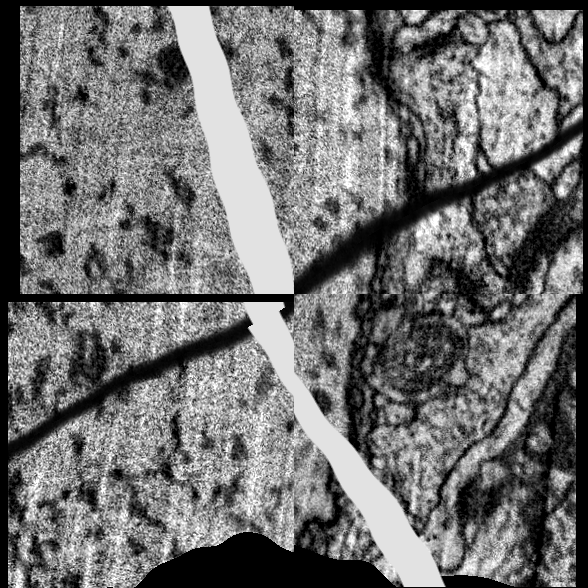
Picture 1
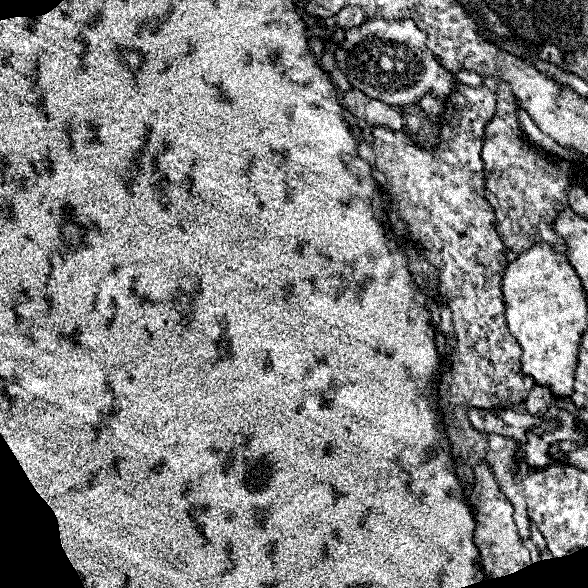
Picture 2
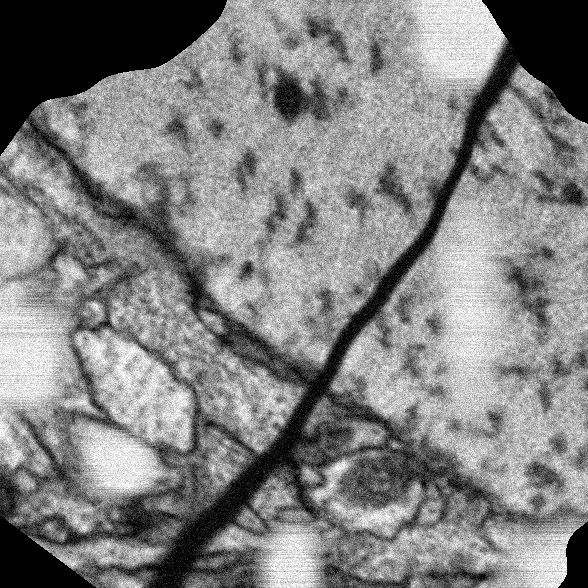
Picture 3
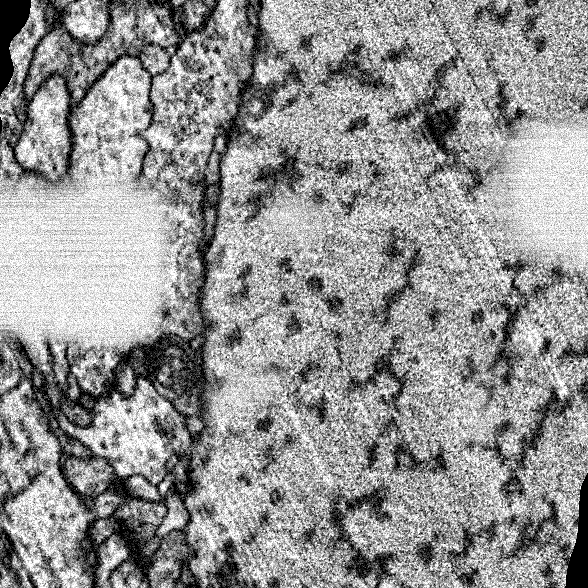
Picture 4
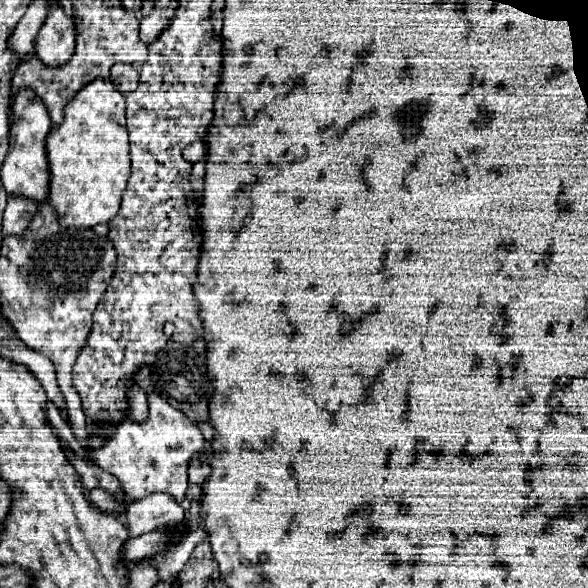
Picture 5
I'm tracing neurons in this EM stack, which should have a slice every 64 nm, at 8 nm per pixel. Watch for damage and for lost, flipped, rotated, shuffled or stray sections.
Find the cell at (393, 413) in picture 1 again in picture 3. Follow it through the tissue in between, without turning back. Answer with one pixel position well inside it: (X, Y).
(431, 513)

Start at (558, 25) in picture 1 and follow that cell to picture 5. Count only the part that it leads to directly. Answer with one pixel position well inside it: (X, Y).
(54, 45)

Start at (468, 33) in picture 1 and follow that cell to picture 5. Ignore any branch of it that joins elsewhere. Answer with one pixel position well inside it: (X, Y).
(124, 77)

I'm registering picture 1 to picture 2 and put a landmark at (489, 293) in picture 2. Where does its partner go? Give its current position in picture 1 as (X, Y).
(471, 152)

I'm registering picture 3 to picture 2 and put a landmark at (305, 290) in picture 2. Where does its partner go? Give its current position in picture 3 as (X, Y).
(355, 275)

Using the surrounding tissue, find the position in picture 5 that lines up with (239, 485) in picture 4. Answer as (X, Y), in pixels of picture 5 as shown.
(262, 490)

